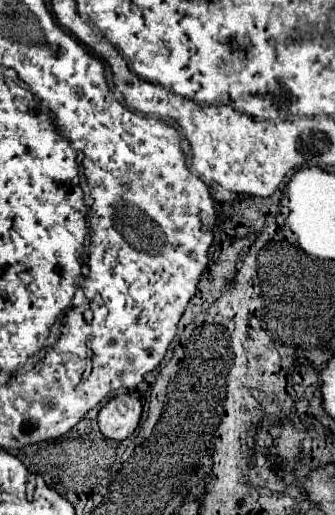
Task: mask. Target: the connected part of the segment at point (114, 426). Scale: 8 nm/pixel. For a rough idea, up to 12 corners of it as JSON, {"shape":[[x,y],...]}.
{"shape":[[114,396],[98,412],[106,438],[124,440],[138,426],[142,404]]}

